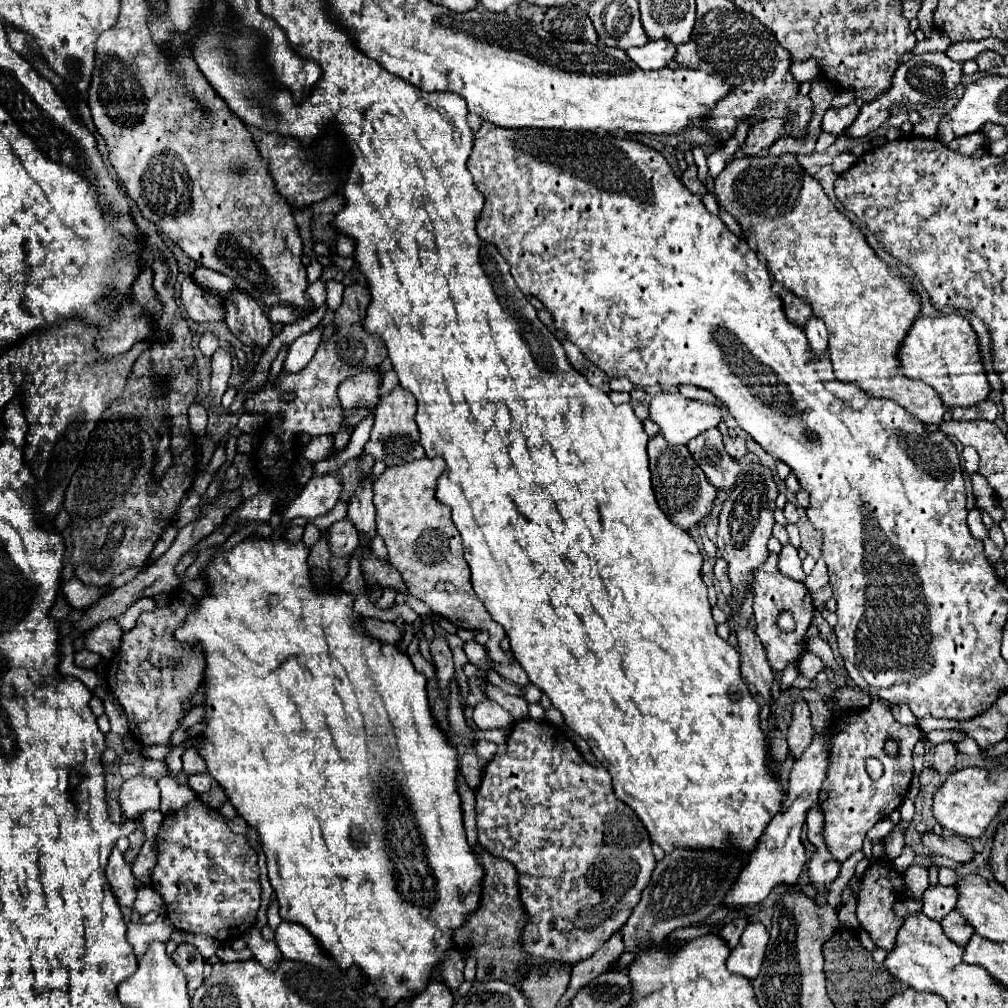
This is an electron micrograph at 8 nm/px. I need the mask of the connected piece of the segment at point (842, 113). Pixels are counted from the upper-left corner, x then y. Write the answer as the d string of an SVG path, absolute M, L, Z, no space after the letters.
M852 102L842 108L828 108L828 112L822 118L822 130L830 132L834 136L840 136L846 132L846 128L856 120L858 116L858 106Z

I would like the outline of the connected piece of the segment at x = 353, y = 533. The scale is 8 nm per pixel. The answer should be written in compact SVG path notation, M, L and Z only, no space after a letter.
M348 518L334 522L326 530L326 536L334 556L348 556L358 548L358 530Z

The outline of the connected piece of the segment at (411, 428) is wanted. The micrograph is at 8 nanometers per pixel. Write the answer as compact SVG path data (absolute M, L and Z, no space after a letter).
M396 386L388 396L380 400L376 408L374 428L364 450L376 460L382 460L386 466L398 466L398 464L406 464L422 458L424 448L418 442L420 436L418 436L418 426L414 422L414 416L416 416L416 398L408 390Z

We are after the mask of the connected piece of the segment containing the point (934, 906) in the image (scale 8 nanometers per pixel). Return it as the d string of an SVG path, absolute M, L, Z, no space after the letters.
M937 884L929 887L922 895L922 914L940 922L946 914L954 910L958 892L953 886Z

